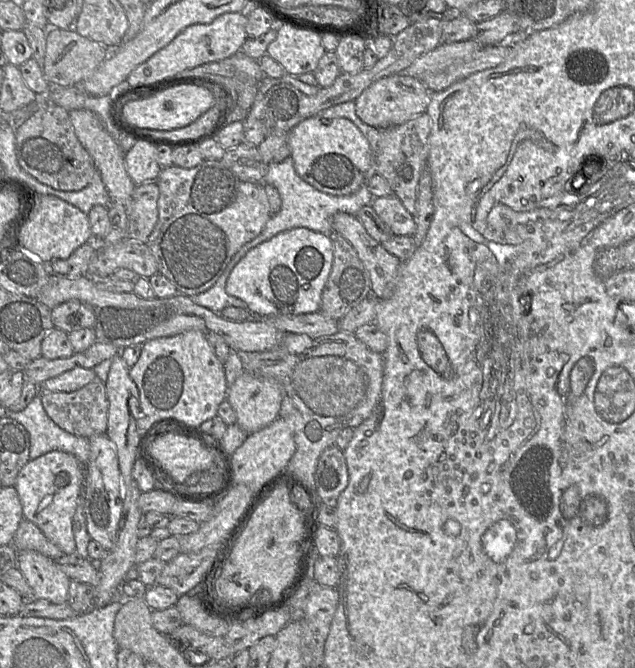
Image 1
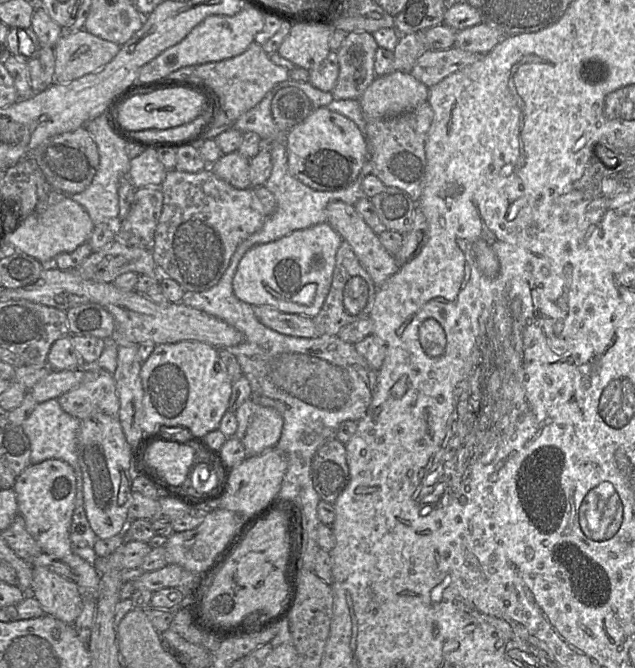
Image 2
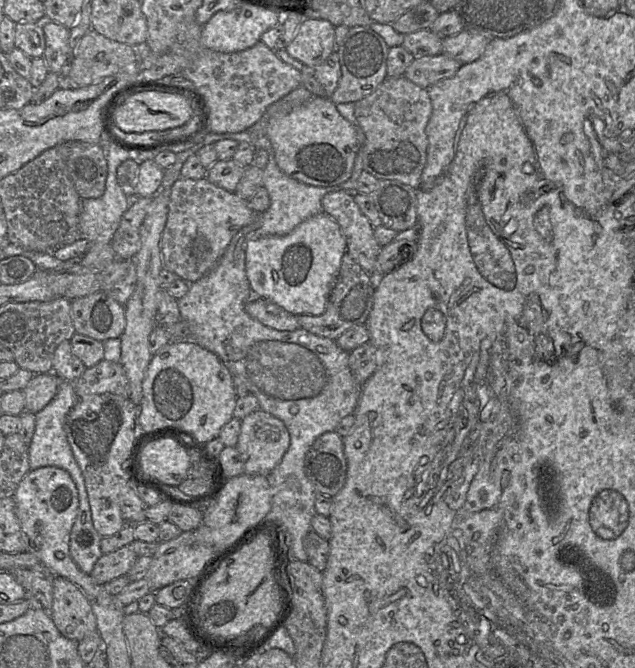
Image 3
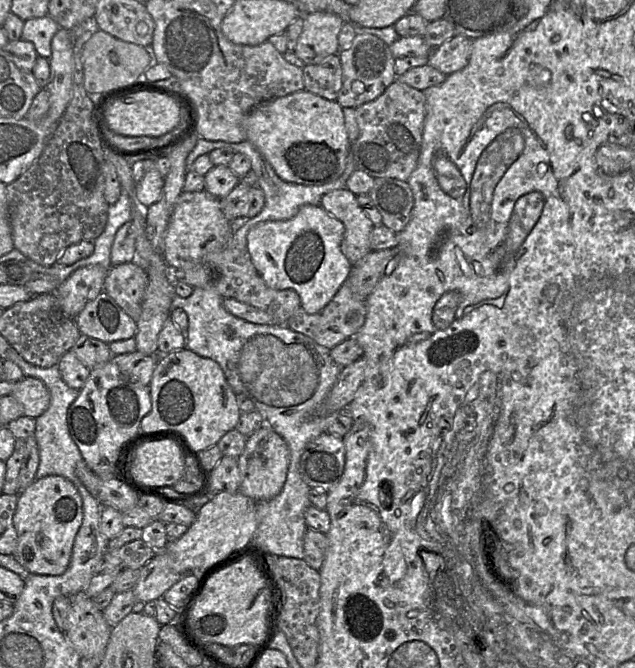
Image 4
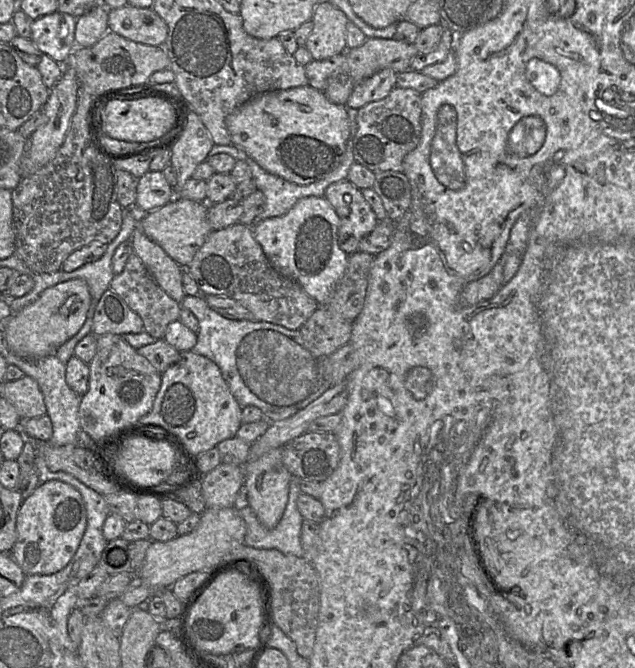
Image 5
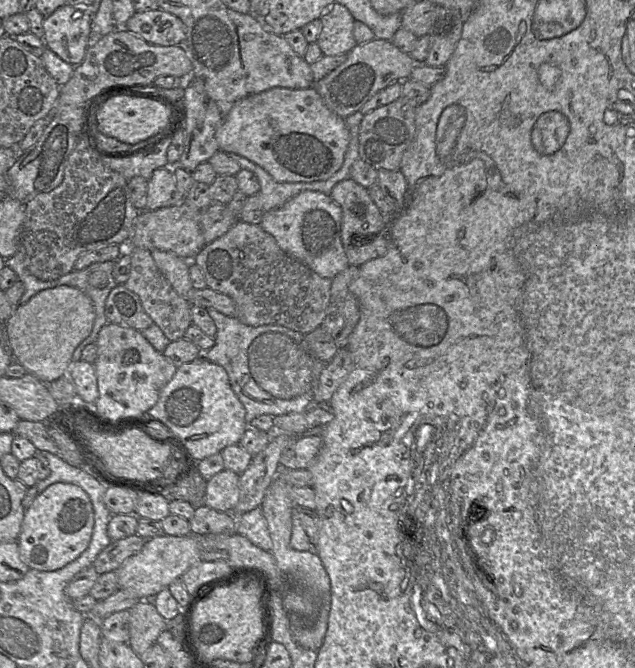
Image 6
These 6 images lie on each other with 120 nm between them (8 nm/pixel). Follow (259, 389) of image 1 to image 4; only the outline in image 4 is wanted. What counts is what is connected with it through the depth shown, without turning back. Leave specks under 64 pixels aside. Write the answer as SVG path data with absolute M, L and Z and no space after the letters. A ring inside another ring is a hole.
M265 424L247 437L245 448L237 458L241 474L240 492L255 501L267 501L276 497L283 489L287 478L290 450L283 439Z

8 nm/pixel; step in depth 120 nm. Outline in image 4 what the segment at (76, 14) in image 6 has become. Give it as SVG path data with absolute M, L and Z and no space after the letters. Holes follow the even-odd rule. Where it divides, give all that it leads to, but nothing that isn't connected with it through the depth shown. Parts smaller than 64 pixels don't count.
M49 15L29 19L24 23L21 39L31 42L38 56L49 59L51 40L59 29L59 25Z

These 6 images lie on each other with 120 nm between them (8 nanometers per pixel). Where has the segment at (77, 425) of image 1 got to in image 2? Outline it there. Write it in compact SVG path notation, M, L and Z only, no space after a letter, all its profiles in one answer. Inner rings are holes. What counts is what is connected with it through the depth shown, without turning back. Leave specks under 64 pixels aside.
M82 363L85 377L76 388L60 395L57 400L61 408L79 420L97 413L117 416L120 402L112 373L95 365Z

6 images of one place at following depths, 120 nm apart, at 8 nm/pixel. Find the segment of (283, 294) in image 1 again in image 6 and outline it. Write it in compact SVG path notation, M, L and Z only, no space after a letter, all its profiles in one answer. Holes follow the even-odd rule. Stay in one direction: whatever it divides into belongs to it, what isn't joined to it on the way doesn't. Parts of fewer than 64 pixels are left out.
M303 191L281 207L264 212L260 227L272 235L288 255L303 262L324 278L333 279L349 267L341 241L342 209L332 199L317 191Z

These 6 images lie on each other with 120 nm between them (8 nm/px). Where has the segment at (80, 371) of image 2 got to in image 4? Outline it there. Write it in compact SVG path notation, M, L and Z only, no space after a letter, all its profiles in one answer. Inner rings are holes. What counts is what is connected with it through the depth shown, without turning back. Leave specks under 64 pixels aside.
M23 377L15 382L12 395L22 406L23 415L37 418L50 404L50 392L38 378Z

